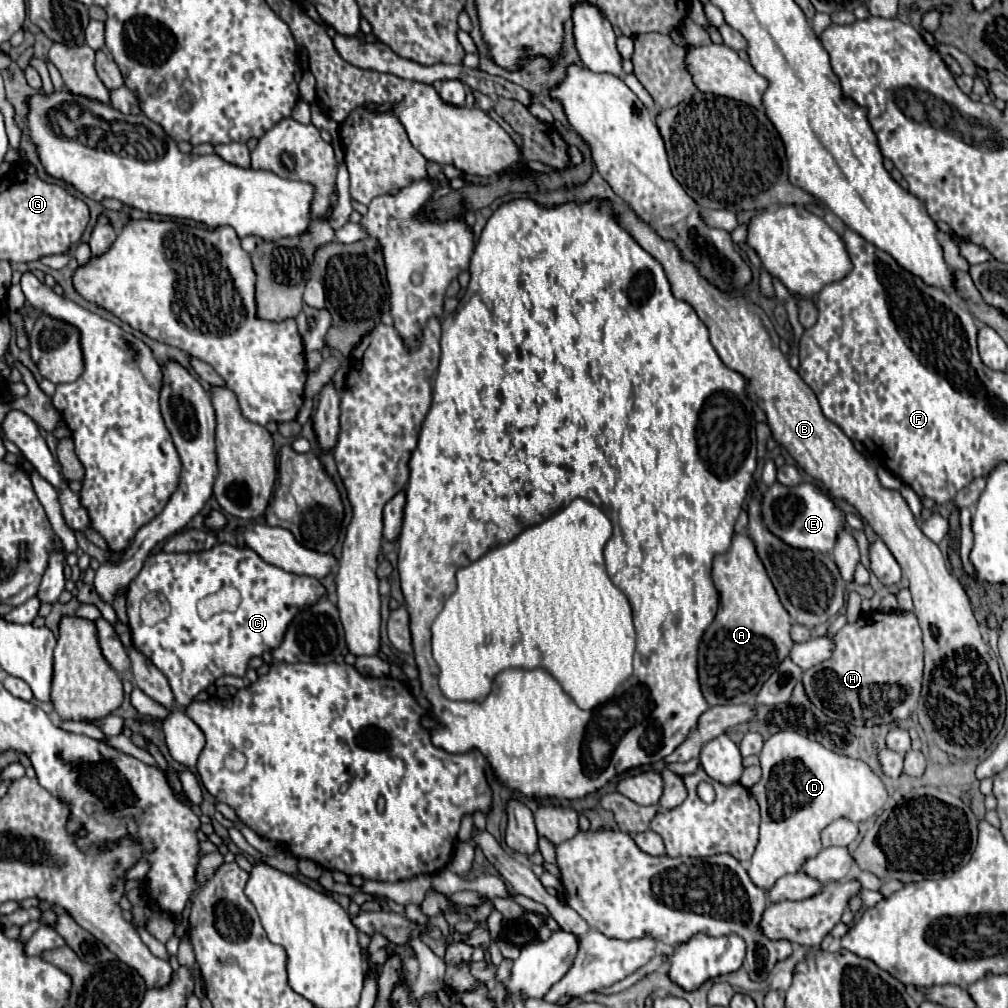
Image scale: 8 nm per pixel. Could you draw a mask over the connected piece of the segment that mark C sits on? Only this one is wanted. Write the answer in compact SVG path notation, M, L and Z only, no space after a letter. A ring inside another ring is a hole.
M218 543L202 553L154 553L130 583L128 617L132 641L136 649L150 657L166 675L176 703L186 707L218 677L244 677L248 661L276 649L282 643L286 625L290 625L306 605L314 605L314 601L324 595L326 589L318 579L294 575L270 565L246 545L236 547L230 543ZM225 586L236 588L242 595L242 603L234 612L221 611L227 613L201 618L196 603ZM150 593L164 597L164 617L154 625L142 621L142 601Z

